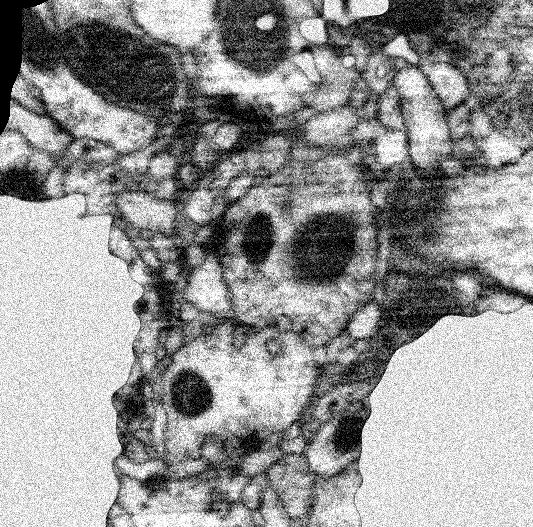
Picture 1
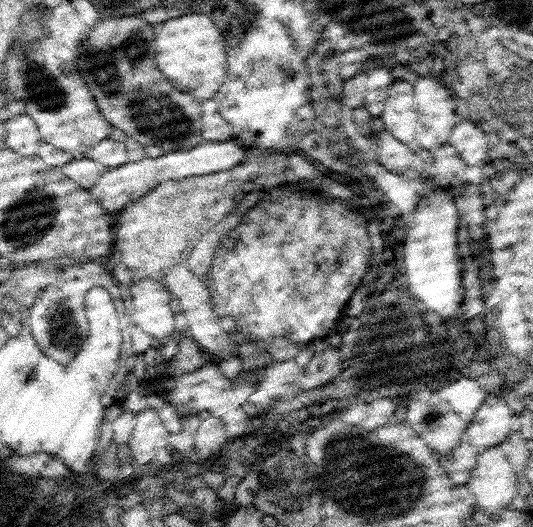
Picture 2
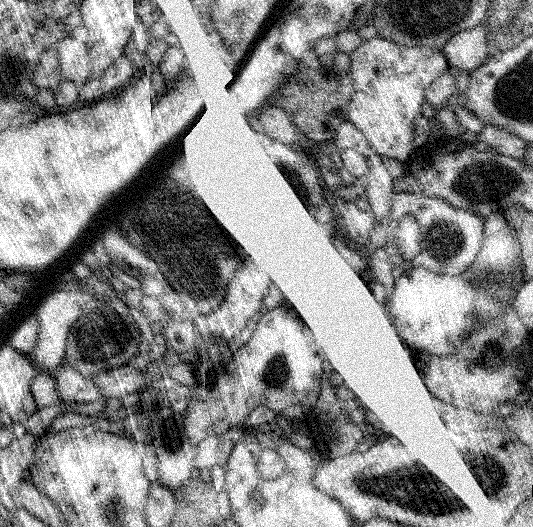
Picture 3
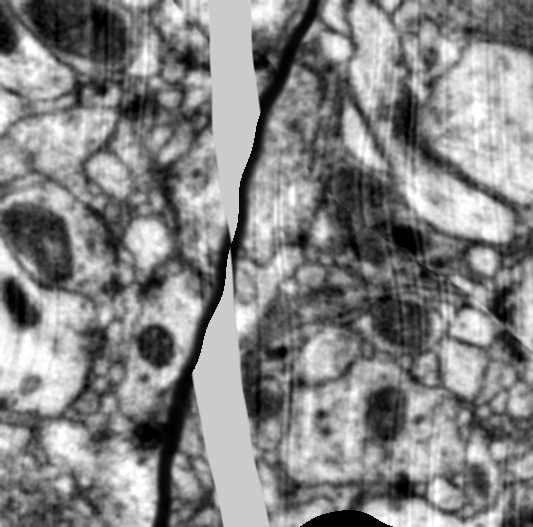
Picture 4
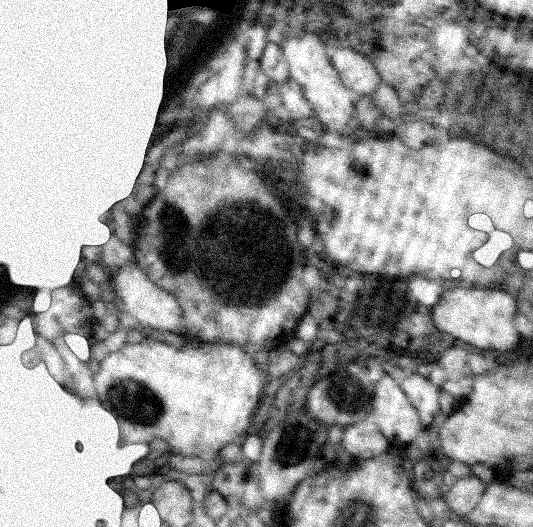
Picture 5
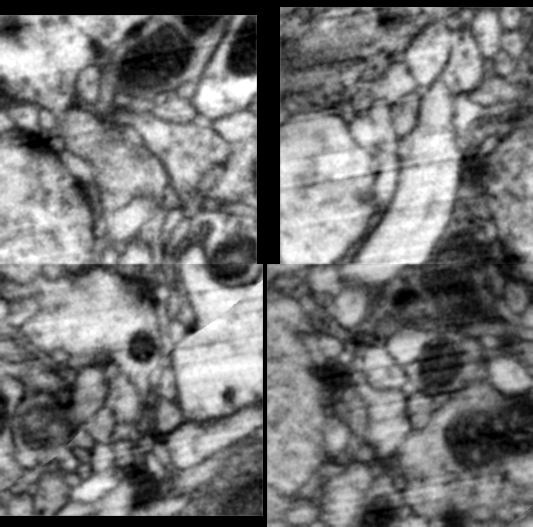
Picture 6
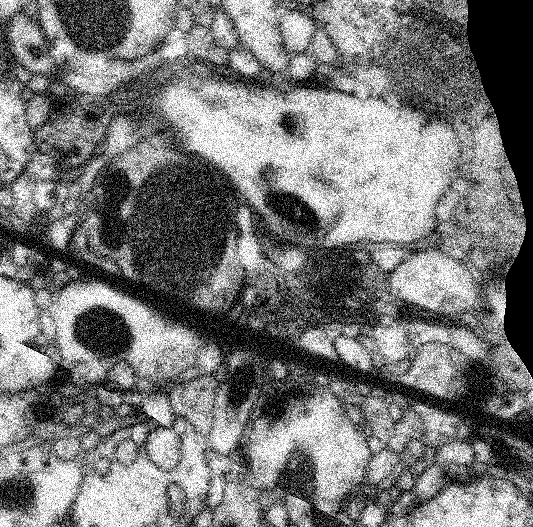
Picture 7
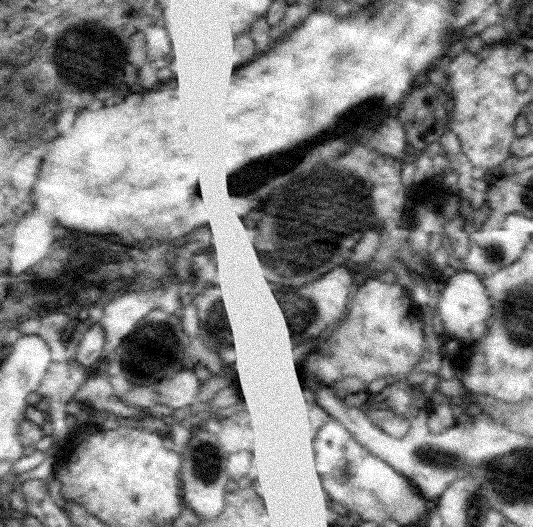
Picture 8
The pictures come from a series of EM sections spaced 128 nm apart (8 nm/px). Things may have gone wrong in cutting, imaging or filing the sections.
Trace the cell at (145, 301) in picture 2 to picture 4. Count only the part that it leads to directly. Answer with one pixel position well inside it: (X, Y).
(148, 240)

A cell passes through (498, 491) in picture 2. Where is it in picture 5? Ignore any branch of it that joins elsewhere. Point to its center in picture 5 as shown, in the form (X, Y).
(395, 413)

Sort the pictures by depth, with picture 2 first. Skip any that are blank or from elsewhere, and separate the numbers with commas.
2, 6, 4, 1, 5, 7, 3, 8

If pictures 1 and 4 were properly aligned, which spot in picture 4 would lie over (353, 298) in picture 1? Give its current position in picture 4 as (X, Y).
(304, 220)

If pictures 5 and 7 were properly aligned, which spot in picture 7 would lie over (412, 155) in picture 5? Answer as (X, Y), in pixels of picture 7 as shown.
(349, 109)

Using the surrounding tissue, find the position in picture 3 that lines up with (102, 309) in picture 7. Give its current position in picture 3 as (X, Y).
(281, 349)

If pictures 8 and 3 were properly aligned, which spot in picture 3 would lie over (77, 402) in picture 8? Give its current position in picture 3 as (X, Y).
(32, 393)

